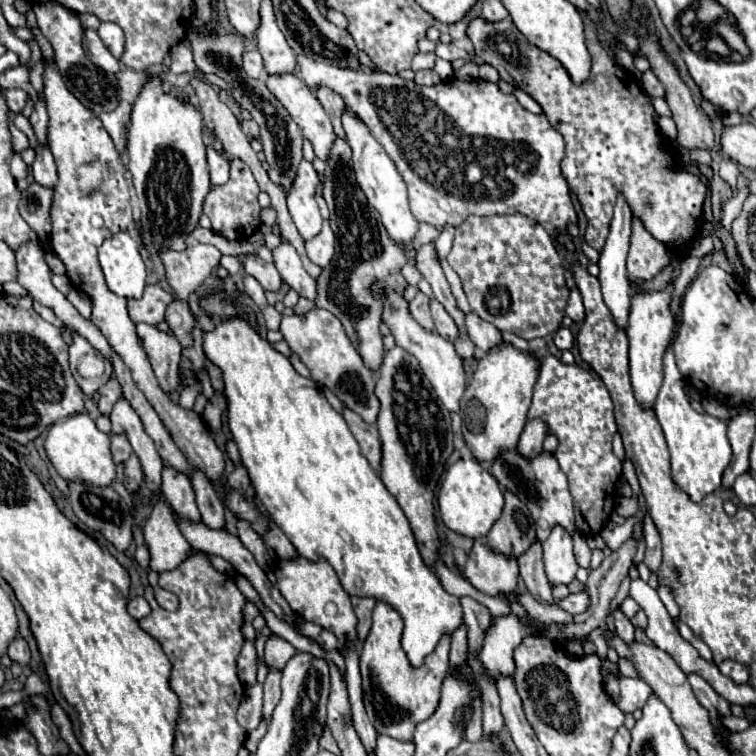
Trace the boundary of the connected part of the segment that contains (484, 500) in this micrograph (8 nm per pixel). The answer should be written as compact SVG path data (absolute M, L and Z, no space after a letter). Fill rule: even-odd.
M460 459L446 471L444 483L438 493L438 509L444 525L450 527L452 531L464 537L482 539L488 535L492 525L500 519L502 507L504 507L504 493L498 481L480 463L470 459L468 461Z

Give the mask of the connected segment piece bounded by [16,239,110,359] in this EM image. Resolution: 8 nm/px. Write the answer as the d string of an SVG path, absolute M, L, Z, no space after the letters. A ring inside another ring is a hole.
M32 239L32 241L26 241L24 245L20 245L20 249L16 251L16 261L18 261L18 279L16 279L16 281L32 295L32 299L36 299L36 301L40 301L42 305L50 307L62 323L66 323L68 327L76 329L76 331L78 331L84 339L88 339L106 359L110 359L110 345L108 345L106 337L100 333L100 329L98 329L94 323L86 321L86 319L72 307L72 303L52 285L52 281L50 281L50 279L52 279L52 271L50 271L48 265L46 265L44 251L42 251L40 243L38 243L36 239Z

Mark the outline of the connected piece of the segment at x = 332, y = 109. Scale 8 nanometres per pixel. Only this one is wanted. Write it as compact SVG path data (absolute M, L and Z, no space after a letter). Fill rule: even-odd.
M320 85L320 89L316 89L316 97L318 97L318 101L322 103L324 111L328 113L328 117L332 121L334 133L344 139L344 129L342 129L342 123L340 123L340 115L342 115L342 109L344 109L342 97L338 93L332 93L332 89L324 89L324 85Z

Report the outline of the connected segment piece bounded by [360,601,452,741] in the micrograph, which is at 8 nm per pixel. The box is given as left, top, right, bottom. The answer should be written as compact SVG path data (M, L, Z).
M378 601L372 613L372 629L360 651L360 673L362 673L362 689L364 689L364 707L368 719L376 727L378 733L390 735L394 739L412 741L412 733L416 723L428 719L440 701L440 683L448 673L448 655L452 635L446 633L436 649L424 659L420 667L414 667L402 645L402 629L404 621L392 605Z

